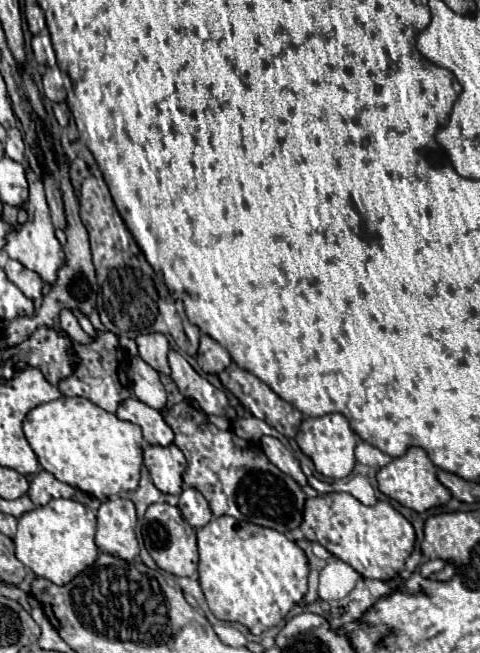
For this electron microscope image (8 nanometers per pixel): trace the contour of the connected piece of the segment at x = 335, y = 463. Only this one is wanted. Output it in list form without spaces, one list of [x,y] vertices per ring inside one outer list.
[[[326,414],[322,418],[306,418],[296,434],[296,444],[314,462],[316,470],[326,478],[346,478],[356,464],[354,446],[356,434],[350,430],[348,420],[342,414]]]

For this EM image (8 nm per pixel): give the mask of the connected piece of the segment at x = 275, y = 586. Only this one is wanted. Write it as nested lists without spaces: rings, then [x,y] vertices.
[[[232,516],[212,518],[198,530],[198,552],[200,586],[210,612],[218,620],[248,626],[252,634],[274,628],[308,590],[306,554],[278,530],[236,520]]]

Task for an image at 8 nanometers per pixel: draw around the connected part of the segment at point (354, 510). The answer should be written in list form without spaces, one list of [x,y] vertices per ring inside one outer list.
[[[330,492],[316,498],[306,498],[304,520],[300,524],[306,540],[318,540],[338,560],[350,564],[364,578],[390,580],[404,568],[414,546],[412,524],[392,508],[390,502],[378,500],[374,506],[360,504],[352,494]]]

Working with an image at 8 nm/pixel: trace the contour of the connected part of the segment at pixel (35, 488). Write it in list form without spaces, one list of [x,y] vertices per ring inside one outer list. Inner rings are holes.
[[[40,470],[40,474],[34,474],[30,488],[28,488],[28,498],[38,504],[48,504],[52,498],[70,498],[74,494],[74,488],[56,480],[50,472]]]

